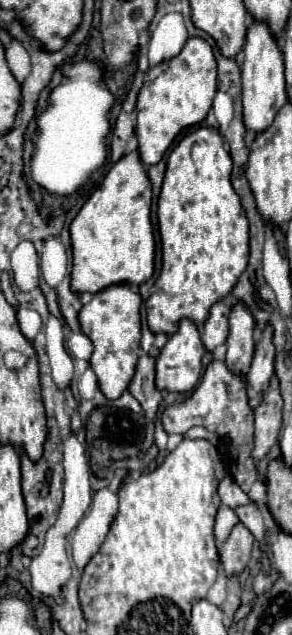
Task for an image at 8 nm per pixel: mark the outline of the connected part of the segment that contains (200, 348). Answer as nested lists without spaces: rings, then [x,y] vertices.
[[[182,321],[156,359],[156,383],[160,391],[192,391],[202,375],[204,345],[192,321]]]

